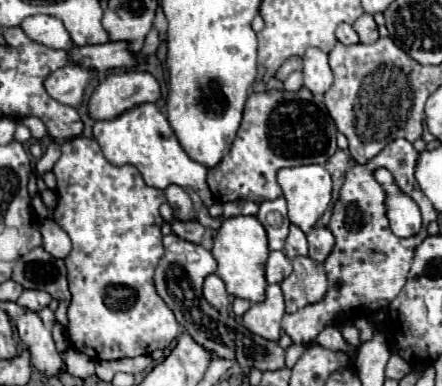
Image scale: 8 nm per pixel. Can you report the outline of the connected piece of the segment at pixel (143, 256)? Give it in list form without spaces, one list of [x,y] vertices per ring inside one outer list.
[[[75,137],[61,145],[61,157],[53,167],[57,177],[59,203],[53,209],[55,221],[63,225],[63,231],[71,237],[73,249],[65,259],[67,279],[71,289],[69,305],[69,341],[77,351],[87,353],[95,361],[113,361],[123,357],[151,355],[155,349],[165,349],[179,335],[179,323],[173,311],[157,295],[153,285],[155,267],[163,255],[159,205],[165,201],[161,189],[145,185],[143,177],[133,165],[111,165],[101,153],[95,139]]]

